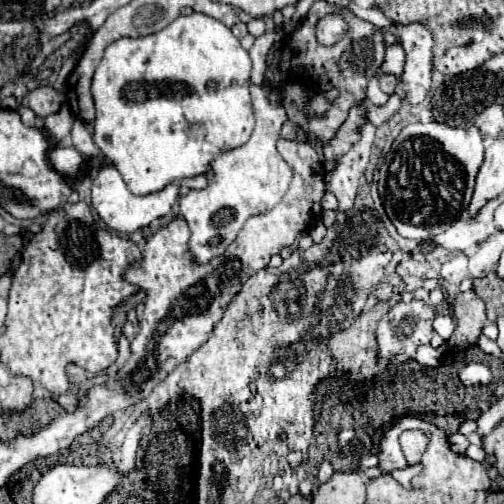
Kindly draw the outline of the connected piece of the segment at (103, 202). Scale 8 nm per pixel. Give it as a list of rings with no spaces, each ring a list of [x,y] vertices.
[[[103,166],[97,174],[97,178],[93,178],[93,198],[91,198],[91,204],[93,208],[97,210],[99,218],[115,232],[121,232],[121,234],[131,234],[139,228],[145,228],[149,226],[155,218],[161,218],[165,216],[171,206],[175,204],[179,196],[179,186],[177,184],[169,184],[165,186],[163,190],[159,192],[153,192],[153,194],[147,194],[147,196],[135,196],[133,192],[127,190],[121,174],[117,172],[115,166]]]

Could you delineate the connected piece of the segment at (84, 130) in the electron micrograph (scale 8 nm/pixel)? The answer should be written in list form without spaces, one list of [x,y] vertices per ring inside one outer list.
[[[77,120],[73,124],[73,130],[71,130],[71,140],[73,140],[73,146],[79,148],[85,156],[95,158],[95,156],[99,156],[99,148],[95,146],[95,142],[91,138],[91,130],[93,128],[87,122],[79,122]]]

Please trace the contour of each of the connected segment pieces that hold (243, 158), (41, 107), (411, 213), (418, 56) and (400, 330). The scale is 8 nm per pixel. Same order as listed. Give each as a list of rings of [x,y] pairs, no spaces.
[[[251,84],[251,98],[255,110],[255,128],[243,146],[223,152],[211,164],[209,186],[203,190],[193,190],[179,200],[179,208],[183,218],[191,228],[191,252],[199,262],[209,262],[211,258],[223,254],[227,246],[237,238],[243,224],[257,214],[271,210],[281,202],[289,188],[292,170],[281,154],[275,150],[275,142],[279,138],[281,126],[289,120],[283,102],[269,100],[267,86]]]
[[[39,86],[29,92],[23,99],[23,107],[29,107],[39,118],[47,118],[49,114],[59,112],[63,102],[63,94],[55,92],[51,86]]]
[[[439,122],[409,124],[395,138],[391,150],[387,152],[383,164],[379,166],[379,196],[383,208],[403,238],[427,240],[441,234],[447,224],[459,220],[471,202],[475,176],[483,162],[483,138],[475,126],[469,128],[449,128]]]
[[[421,22],[405,24],[401,30],[401,46],[407,52],[407,64],[401,74],[407,100],[419,104],[425,100],[431,88],[431,68],[433,68],[433,36],[429,28]]]
[[[411,300],[411,302],[399,302],[395,308],[391,308],[379,322],[375,338],[379,346],[379,360],[387,360],[389,364],[403,364],[411,360],[419,346],[429,344],[433,338],[433,322],[435,312],[429,304],[423,300]]]

